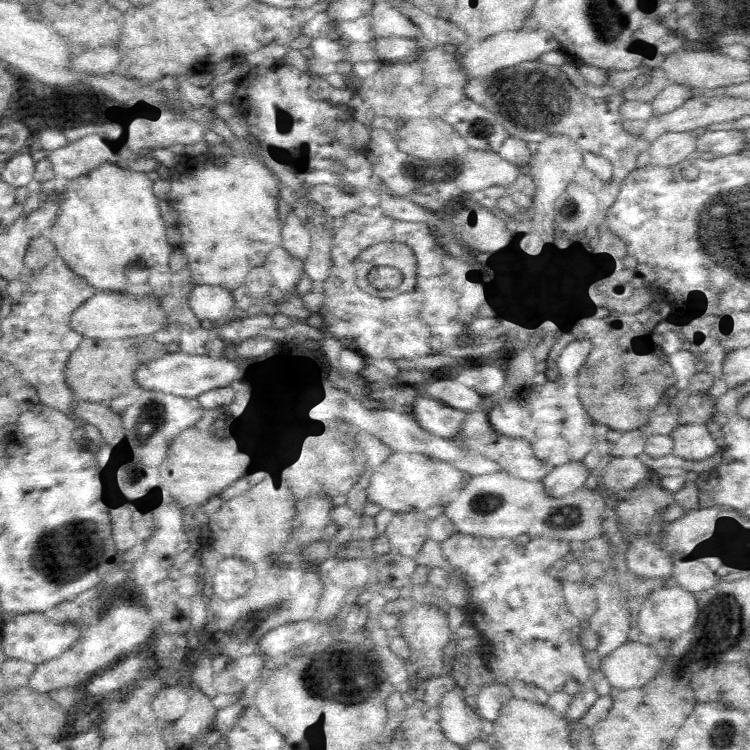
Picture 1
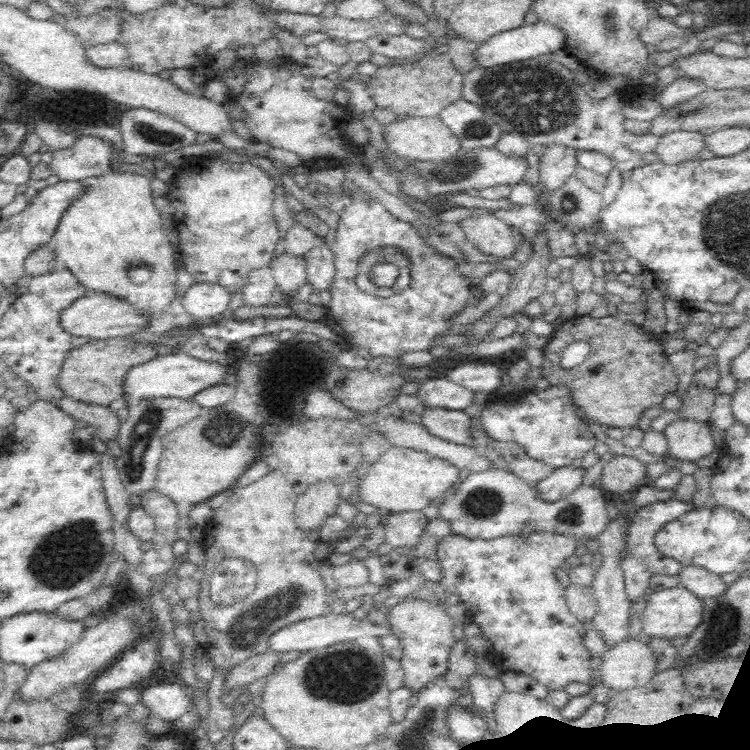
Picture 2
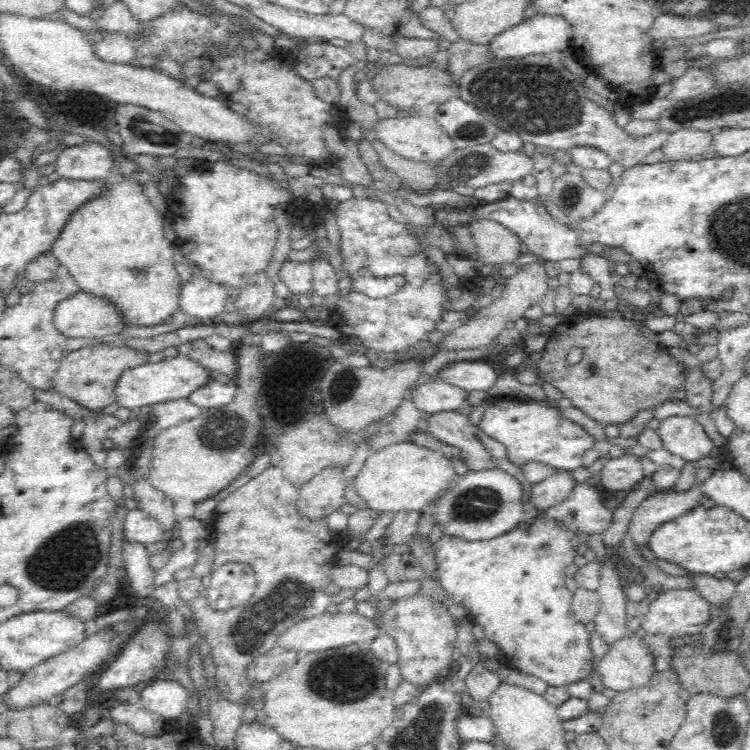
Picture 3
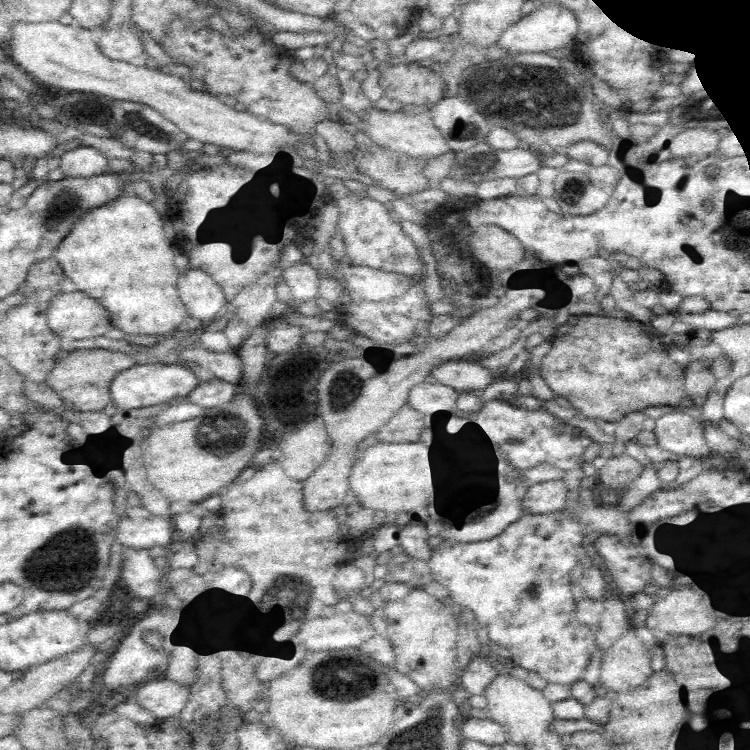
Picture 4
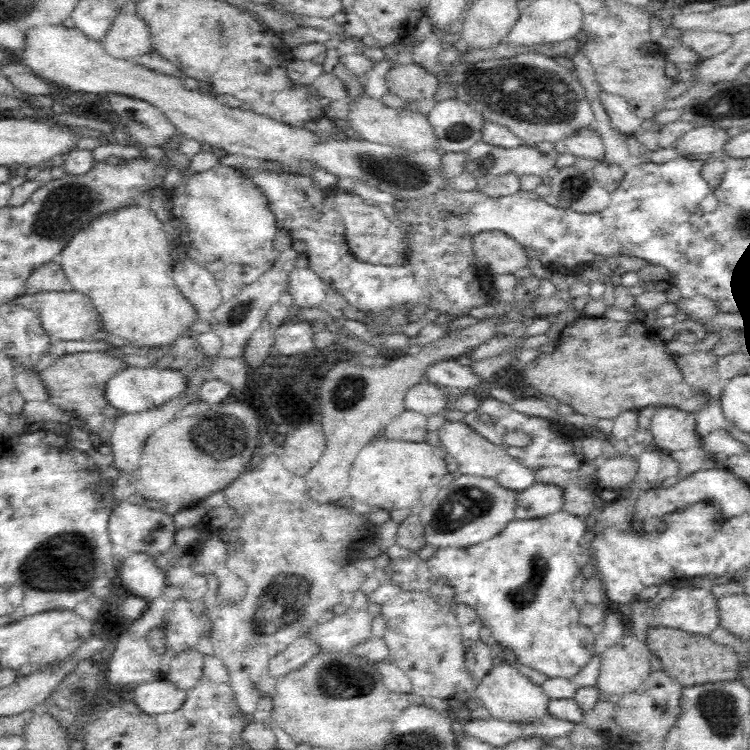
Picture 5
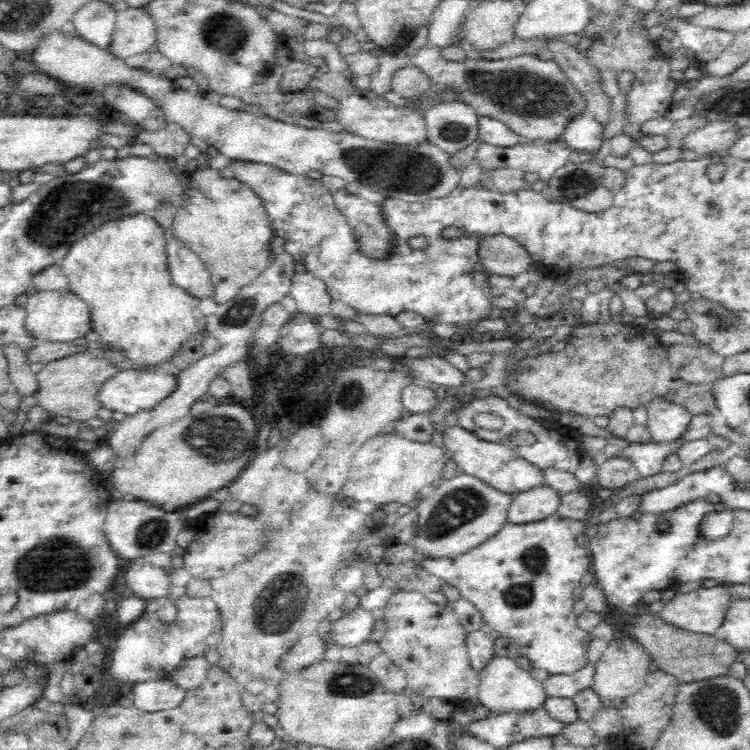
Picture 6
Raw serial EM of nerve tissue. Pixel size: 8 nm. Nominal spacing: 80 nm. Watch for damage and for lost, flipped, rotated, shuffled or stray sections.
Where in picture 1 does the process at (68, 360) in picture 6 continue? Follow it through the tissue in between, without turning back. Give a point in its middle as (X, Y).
(99, 370)

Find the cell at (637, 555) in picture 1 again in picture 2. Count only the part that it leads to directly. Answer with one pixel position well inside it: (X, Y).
(643, 560)

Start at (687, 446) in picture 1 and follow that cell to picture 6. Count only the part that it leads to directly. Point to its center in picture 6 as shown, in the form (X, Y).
(667, 424)

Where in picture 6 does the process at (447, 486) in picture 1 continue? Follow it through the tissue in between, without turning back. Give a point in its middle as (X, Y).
(389, 470)

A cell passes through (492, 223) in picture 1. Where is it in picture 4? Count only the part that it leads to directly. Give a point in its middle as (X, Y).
(497, 250)

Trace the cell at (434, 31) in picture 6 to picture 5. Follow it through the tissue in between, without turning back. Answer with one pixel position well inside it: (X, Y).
(445, 6)

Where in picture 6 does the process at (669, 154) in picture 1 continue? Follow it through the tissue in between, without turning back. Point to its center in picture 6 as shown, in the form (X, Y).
(720, 137)

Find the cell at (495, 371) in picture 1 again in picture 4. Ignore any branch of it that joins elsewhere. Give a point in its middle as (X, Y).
(466, 376)

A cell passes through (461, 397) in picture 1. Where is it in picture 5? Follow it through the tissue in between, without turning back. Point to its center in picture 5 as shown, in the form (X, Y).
(426, 398)

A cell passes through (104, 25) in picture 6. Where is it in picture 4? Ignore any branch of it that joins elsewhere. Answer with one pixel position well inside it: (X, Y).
(90, 9)

